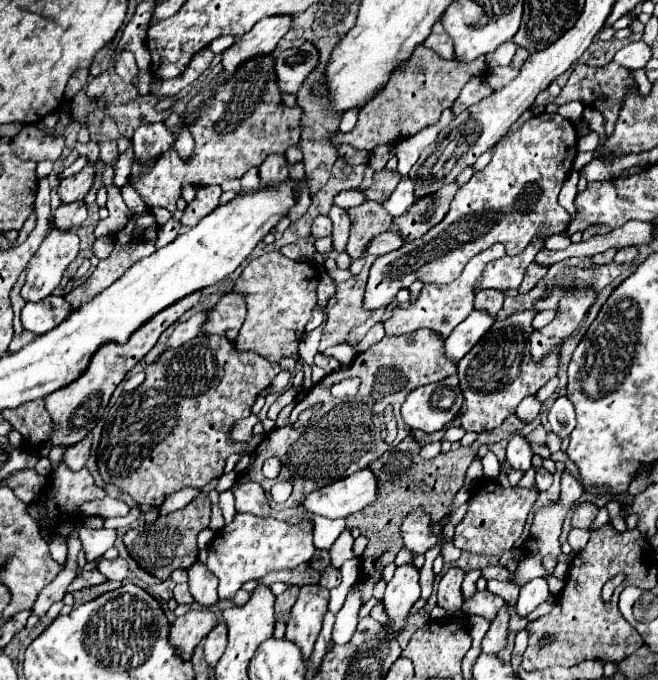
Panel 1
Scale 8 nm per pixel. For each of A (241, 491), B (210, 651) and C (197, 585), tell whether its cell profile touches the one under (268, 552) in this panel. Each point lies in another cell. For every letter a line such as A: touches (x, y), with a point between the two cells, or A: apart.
A: touches (253, 513)
B: apart
C: touches (215, 577)

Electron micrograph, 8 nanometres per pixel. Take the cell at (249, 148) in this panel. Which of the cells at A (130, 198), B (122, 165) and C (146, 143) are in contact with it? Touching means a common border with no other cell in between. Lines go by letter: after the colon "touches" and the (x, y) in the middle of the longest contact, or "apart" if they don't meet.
A: touches (140, 196)
B: touches (131, 171)
C: touches (159, 156)

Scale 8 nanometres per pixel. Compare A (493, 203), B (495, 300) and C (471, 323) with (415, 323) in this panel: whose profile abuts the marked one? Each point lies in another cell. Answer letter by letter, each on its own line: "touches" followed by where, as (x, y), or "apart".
A: touches (468, 261)
B: touches (473, 301)
C: touches (457, 325)

